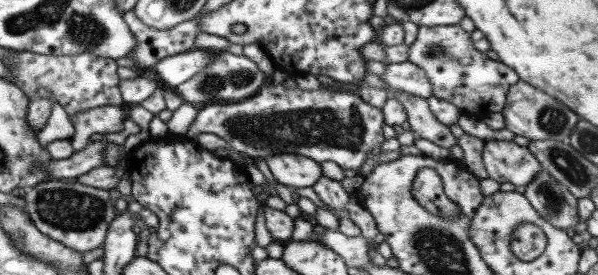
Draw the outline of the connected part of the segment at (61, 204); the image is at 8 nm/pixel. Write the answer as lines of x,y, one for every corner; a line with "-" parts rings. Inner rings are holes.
71,180
42,182
28,188
23,199
26,201
27,215
42,234
82,256
105,244
109,224
117,217
115,202
108,190
83,186

